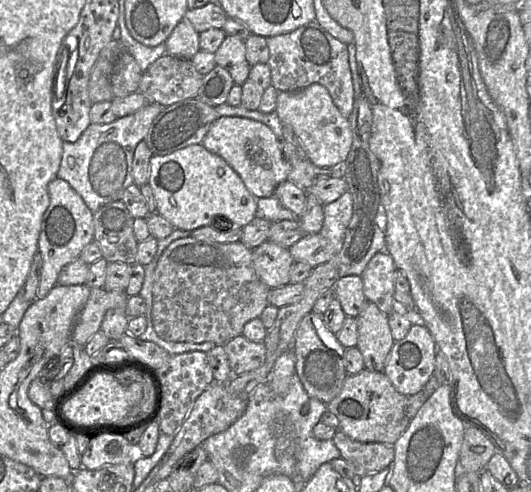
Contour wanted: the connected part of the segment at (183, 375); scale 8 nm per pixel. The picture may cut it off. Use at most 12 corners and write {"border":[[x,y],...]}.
{"border":[[207,353],[172,355],[157,369],[161,433],[174,436],[214,382]]}

